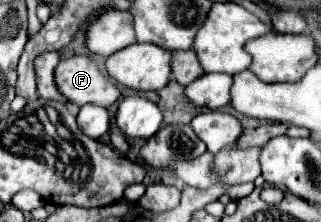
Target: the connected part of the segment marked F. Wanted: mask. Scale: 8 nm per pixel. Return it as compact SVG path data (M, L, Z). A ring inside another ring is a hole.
M73 56L61 60L55 68L55 82L59 92L75 106L99 104L109 108L121 98L119 86L109 78L95 60L87 56Z

